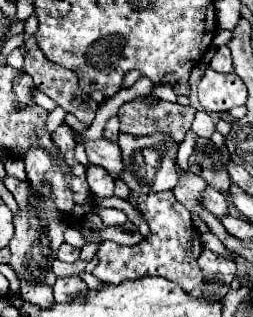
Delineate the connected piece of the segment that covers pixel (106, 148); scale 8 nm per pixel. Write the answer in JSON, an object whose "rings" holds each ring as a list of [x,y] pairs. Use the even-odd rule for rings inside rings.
{"rings":[[[76,133],[76,141],[82,141],[84,147],[86,147],[86,155],[88,155],[88,161],[92,165],[100,165],[104,167],[112,177],[118,179],[118,173],[120,169],[124,167],[122,163],[122,155],[120,155],[120,147],[108,139],[96,139],[96,141],[88,141],[84,139],[80,133]]]}

